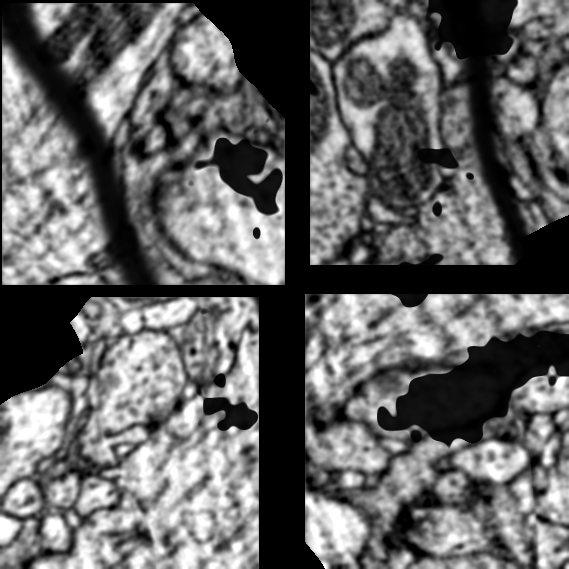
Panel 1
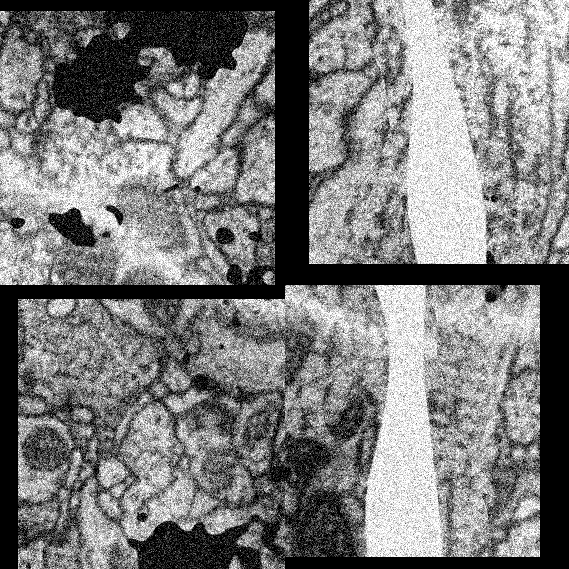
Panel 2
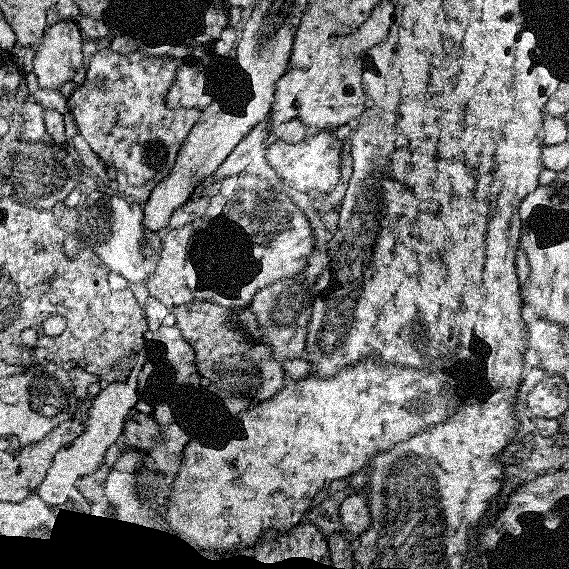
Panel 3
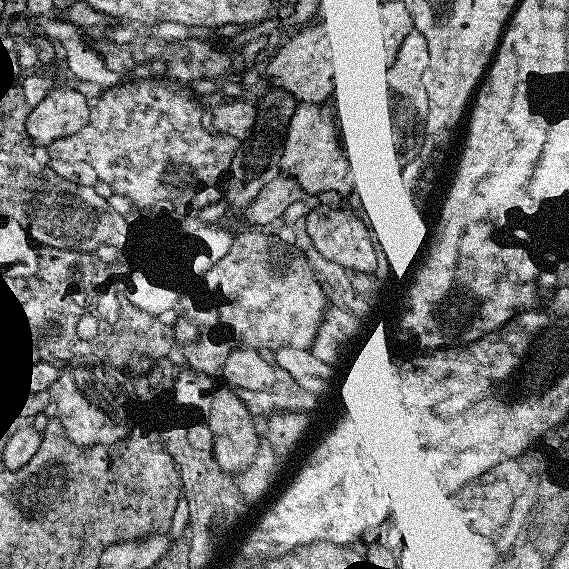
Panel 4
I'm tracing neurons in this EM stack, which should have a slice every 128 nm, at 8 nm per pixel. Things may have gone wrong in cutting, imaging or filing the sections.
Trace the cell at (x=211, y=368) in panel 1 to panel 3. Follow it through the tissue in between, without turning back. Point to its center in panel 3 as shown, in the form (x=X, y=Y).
(x=548, y=401)

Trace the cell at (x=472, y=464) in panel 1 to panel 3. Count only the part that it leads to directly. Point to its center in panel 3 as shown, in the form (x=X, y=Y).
(x=253, y=148)

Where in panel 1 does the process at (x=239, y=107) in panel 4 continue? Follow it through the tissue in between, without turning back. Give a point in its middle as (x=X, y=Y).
(x=547, y=545)

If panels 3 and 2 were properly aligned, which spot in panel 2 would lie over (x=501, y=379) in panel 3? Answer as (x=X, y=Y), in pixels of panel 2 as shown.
(x=473, y=396)

